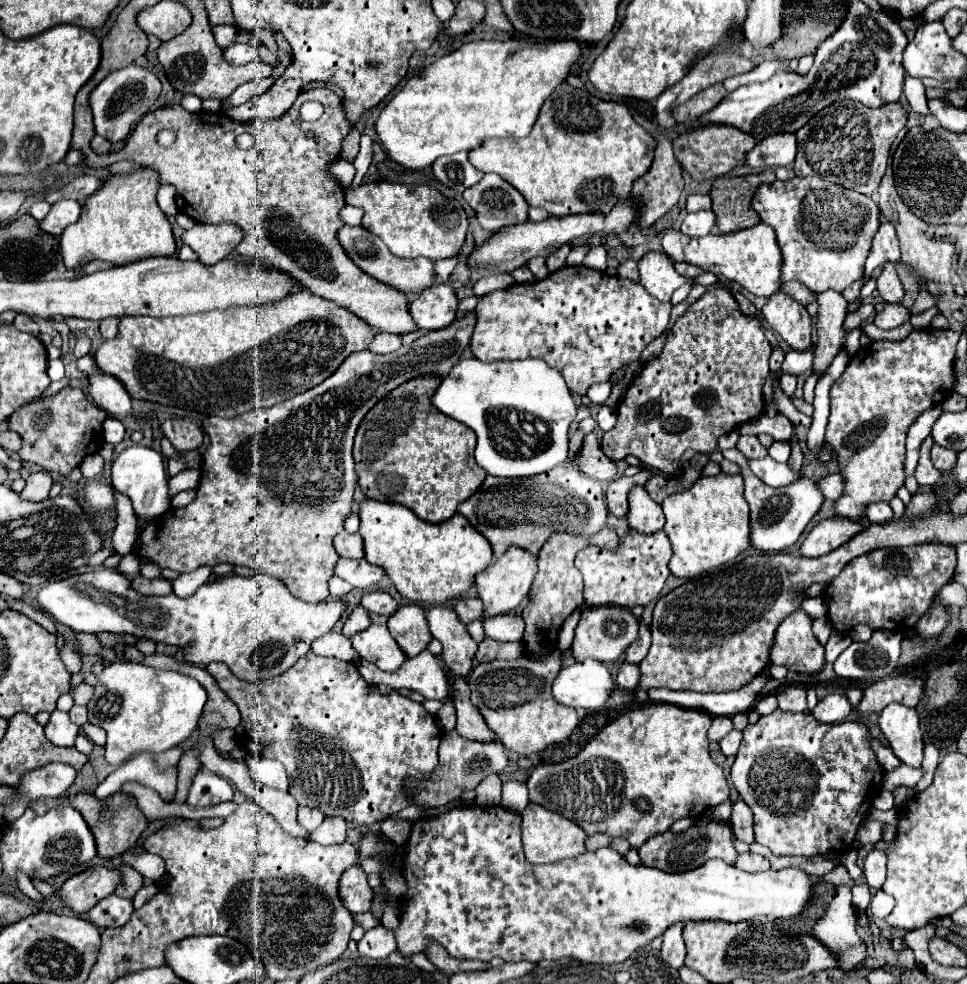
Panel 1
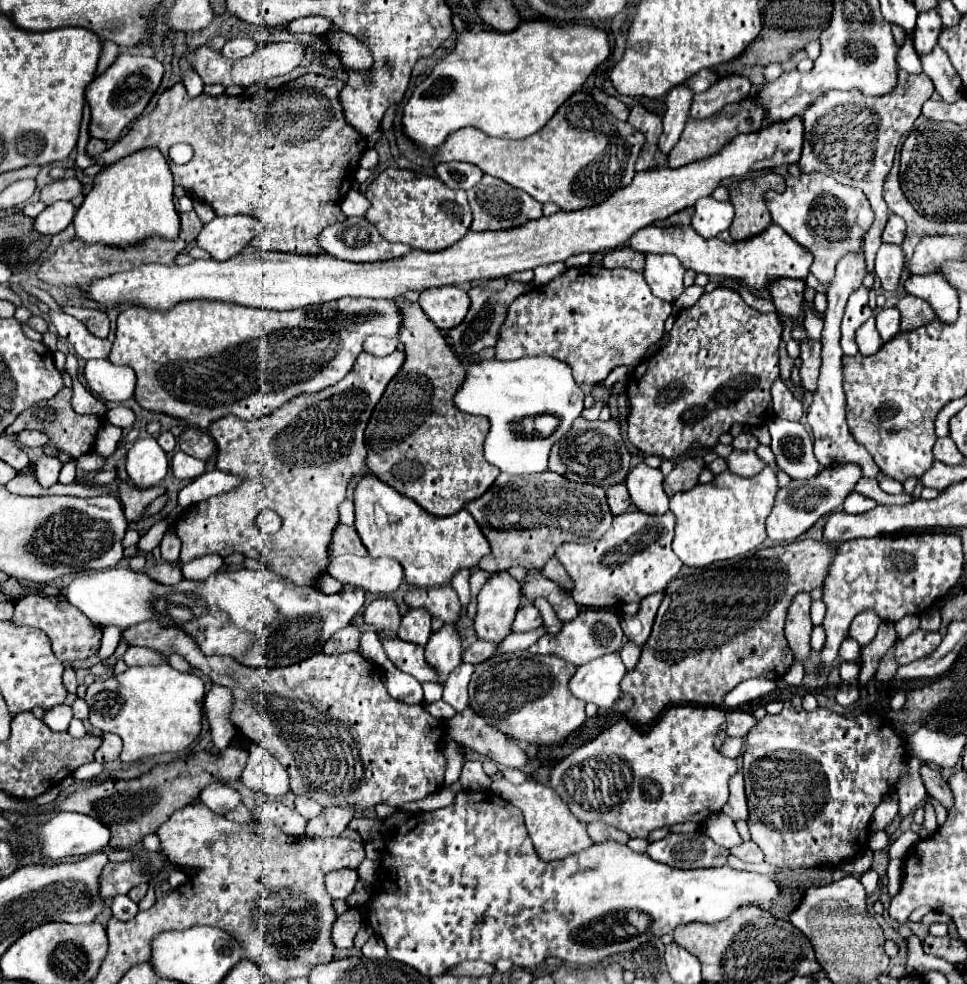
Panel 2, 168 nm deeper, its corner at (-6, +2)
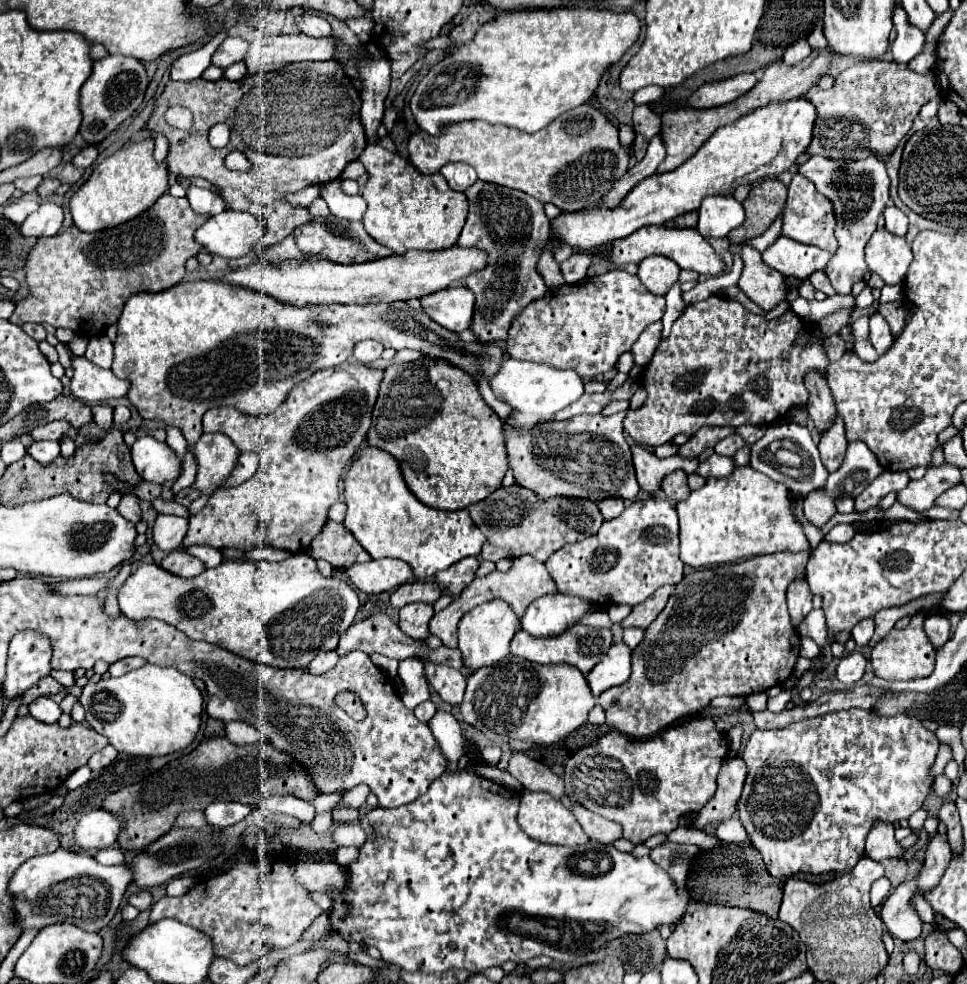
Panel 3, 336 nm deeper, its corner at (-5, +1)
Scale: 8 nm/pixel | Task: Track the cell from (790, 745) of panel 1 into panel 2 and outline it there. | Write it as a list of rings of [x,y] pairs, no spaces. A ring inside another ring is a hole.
[[[783,708],[781,714],[777,716],[765,716],[763,720],[757,722],[745,736],[747,748],[743,754],[743,774],[745,774],[745,794],[747,794],[747,806],[749,806],[749,834],[751,840],[763,850],[765,862],[775,866],[775,868],[815,868],[815,866],[839,866],[847,860],[853,860],[857,854],[867,850],[867,840],[869,840],[869,822],[875,812],[875,808],[881,804],[881,800],[891,794],[901,780],[901,776],[907,772],[907,750],[905,750],[905,740],[889,726],[885,724],[879,716],[873,714],[859,714],[855,718],[843,718],[827,708],[815,708],[811,712],[801,710],[789,710]]]

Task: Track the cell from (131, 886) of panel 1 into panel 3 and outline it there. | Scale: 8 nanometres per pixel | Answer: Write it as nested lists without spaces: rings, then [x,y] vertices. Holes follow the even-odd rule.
[[[142,889],[142,891],[134,893],[134,895],[128,899],[128,903],[130,903],[130,905],[134,905],[136,909],[144,911],[144,909],[148,909],[148,907],[152,905],[152,895],[150,895],[146,889]]]

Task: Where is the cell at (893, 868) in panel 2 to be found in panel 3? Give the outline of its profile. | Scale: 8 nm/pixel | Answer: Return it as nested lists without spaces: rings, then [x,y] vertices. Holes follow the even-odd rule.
[[[876,823],[866,835],[866,855],[874,861],[882,859],[904,859],[904,847],[894,839],[892,823]]]

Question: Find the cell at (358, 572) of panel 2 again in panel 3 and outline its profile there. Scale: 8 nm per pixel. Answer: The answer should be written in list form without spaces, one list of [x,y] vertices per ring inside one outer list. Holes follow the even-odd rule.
[[[378,559],[368,563],[354,563],[344,569],[352,587],[364,593],[394,591],[408,579],[412,579],[412,569],[400,559]]]

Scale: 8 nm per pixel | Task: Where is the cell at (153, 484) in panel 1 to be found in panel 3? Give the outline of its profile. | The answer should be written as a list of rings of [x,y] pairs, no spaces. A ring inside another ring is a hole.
[[[152,435],[136,439],[132,445],[132,463],[144,481],[158,485],[180,475],[180,461],[174,451],[166,443],[156,441]]]

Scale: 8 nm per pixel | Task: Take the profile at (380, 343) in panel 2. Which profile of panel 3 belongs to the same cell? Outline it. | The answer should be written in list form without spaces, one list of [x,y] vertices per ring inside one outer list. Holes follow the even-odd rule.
[[[360,341],[354,347],[354,359],[356,361],[358,359],[370,359],[370,363],[372,363],[382,355],[382,351],[384,351],[384,347],[378,341]]]

